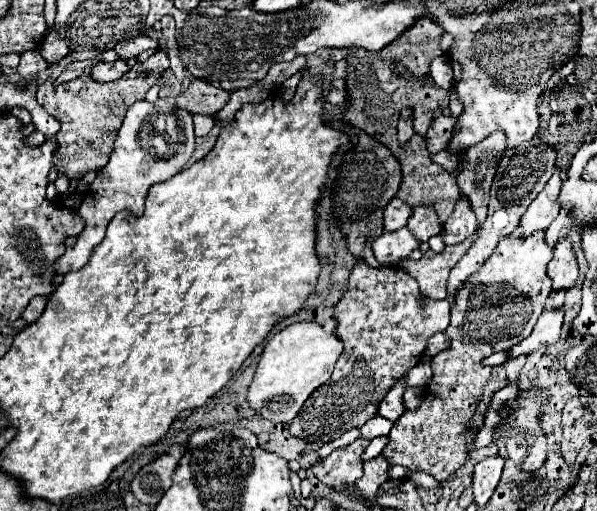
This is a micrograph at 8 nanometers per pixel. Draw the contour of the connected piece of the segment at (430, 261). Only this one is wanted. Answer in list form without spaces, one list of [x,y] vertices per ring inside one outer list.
[[[477,231],[471,237],[467,237],[463,243],[459,243],[455,247],[445,247],[441,253],[435,253],[435,251],[423,253],[423,257],[419,261],[403,259],[401,269],[405,269],[419,283],[419,289],[425,297],[445,299],[449,271],[469,251],[475,237],[477,237]]]

